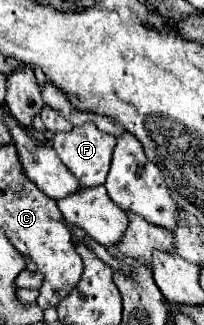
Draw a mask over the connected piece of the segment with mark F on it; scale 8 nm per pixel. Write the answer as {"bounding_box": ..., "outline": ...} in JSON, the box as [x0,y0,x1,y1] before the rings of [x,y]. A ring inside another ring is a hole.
{"bounding_box":[52,124,116,188],"outline":[[[94,124],[76,126],[74,130],[70,130],[66,134],[54,134],[52,136],[52,146],[56,148],[58,158],[80,180],[80,184],[84,188],[88,188],[88,186],[100,186],[100,184],[106,182],[106,176],[108,176],[108,170],[110,170],[110,158],[112,158],[114,144],[116,144],[116,138],[110,136],[110,134],[100,132]]]}

